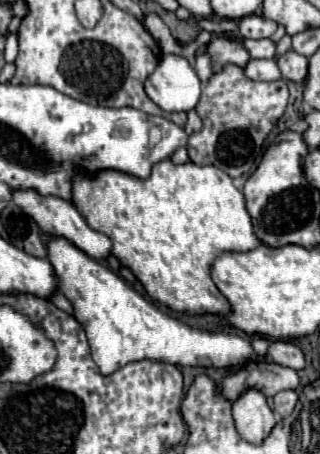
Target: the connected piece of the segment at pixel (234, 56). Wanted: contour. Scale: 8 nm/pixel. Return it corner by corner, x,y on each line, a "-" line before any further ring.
216,36
210,40
208,54
212,56
216,68
222,68
226,64
236,64
240,68
246,68
246,62
250,60
250,54
242,44
230,42
224,36

